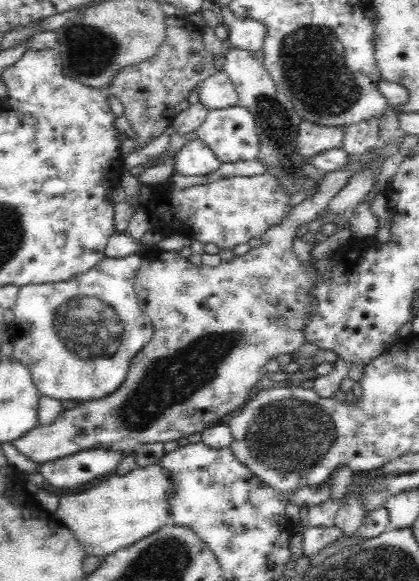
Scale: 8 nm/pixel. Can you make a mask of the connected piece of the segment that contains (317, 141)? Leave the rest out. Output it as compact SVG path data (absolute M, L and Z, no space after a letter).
M301 120L297 125L296 150L301 157L312 157L323 151L341 148L344 129L325 127Z

